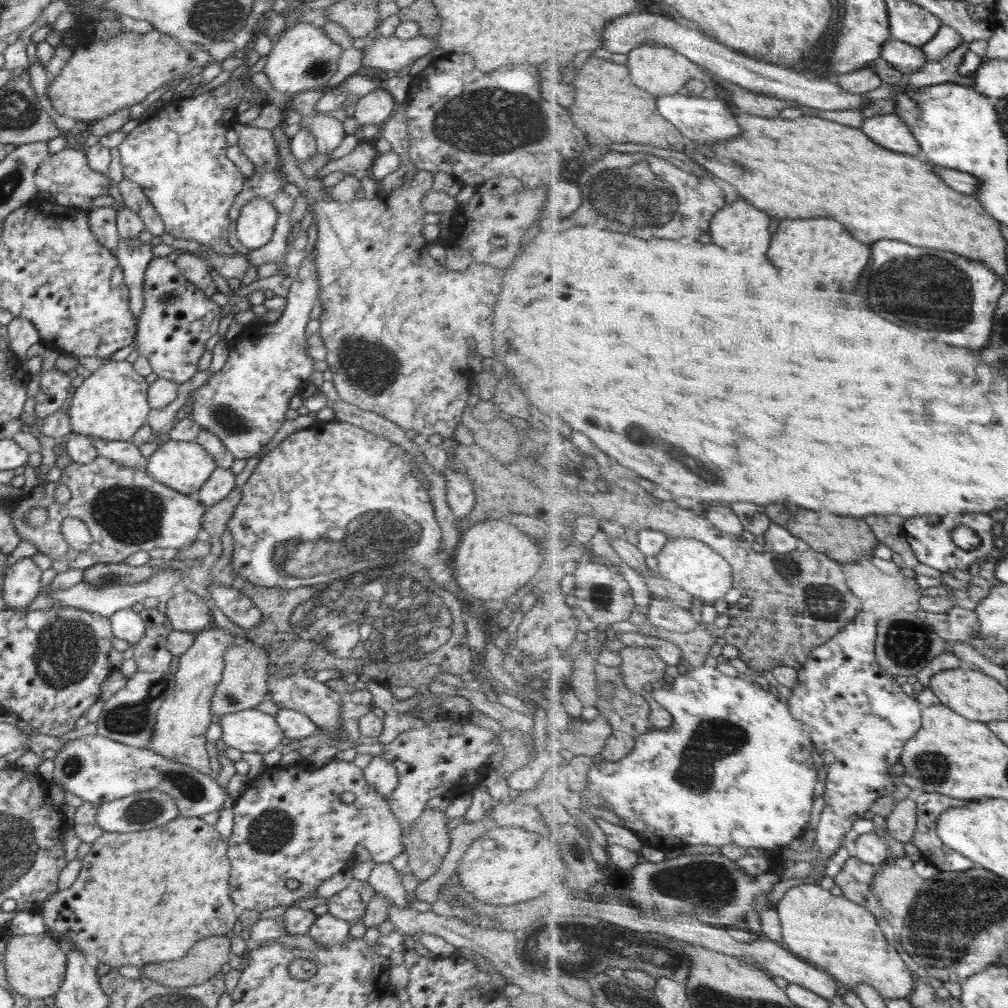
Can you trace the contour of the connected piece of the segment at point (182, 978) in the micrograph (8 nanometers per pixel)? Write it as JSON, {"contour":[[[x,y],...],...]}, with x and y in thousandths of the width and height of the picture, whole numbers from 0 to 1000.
{"contour":[[[222,927],[220,929],[207,929],[206,931],[198,932],[177,952],[143,957],[140,959],[142,968],[157,976],[173,980],[200,976],[206,971],[213,969],[218,964],[220,958],[227,954],[231,948],[228,937],[229,932]]]}

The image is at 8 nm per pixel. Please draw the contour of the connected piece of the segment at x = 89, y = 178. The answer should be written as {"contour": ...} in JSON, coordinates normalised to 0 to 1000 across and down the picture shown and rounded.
{"contour":[[[63,148],[42,158],[35,169],[35,184],[43,190],[75,192],[95,196],[107,193],[107,172],[95,171],[88,166],[82,148]]]}

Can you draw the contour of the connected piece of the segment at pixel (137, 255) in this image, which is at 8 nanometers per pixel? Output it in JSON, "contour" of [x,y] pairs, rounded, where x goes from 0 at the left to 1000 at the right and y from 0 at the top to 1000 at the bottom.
{"contour":[[[137,235],[119,236],[113,250],[122,268],[122,278],[129,292],[129,311],[135,319],[143,305],[142,280],[147,261],[152,257],[151,246]]]}

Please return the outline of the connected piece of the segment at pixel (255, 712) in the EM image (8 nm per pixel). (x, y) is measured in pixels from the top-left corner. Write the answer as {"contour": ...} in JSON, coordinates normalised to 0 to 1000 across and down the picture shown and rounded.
{"contour":[[[256,702],[223,708],[218,711],[217,719],[220,723],[219,736],[225,742],[235,742],[238,746],[264,748],[264,746],[277,742],[279,740],[278,735],[283,730],[274,716],[273,710],[264,708]]]}

